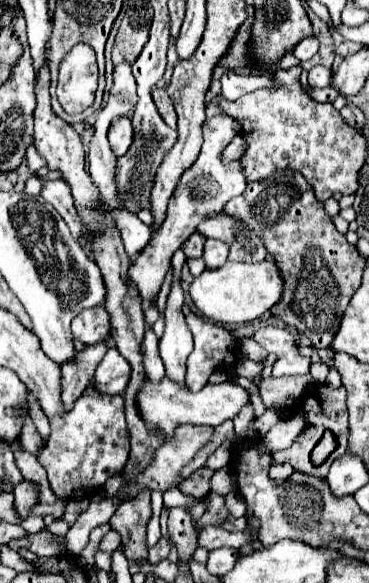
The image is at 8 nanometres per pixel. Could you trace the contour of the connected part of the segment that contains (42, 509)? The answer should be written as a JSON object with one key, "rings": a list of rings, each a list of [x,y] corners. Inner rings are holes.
{"rings":[[[61,502],[54,504],[39,504],[33,508],[30,516],[40,515],[42,517],[46,515],[53,516],[56,520],[62,519],[65,512],[65,505]]]}

